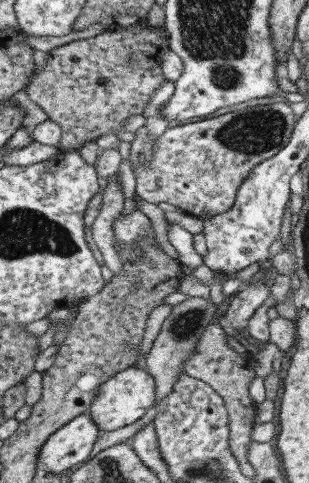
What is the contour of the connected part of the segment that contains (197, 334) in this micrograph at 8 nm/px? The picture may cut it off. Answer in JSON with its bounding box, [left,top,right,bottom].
[145,297,224,400]

